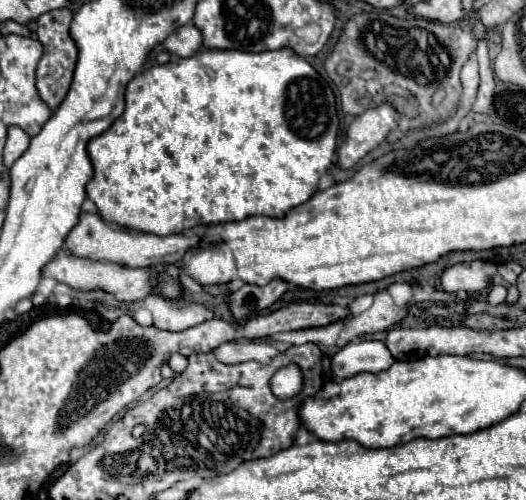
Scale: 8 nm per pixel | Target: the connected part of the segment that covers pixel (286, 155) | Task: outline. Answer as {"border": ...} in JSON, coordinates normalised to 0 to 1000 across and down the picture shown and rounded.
{"border":[[[386,98],[367,114],[329,118],[314,126],[314,134],[291,130],[287,138],[264,146],[245,162],[238,182],[238,206],[241,206],[238,226],[200,266],[177,274],[165,290],[165,306],[181,338],[177,358],[165,366],[165,394],[184,410],[184,422],[200,446],[222,446],[226,454],[291,466],[291,470],[329,470],[329,466],[363,462],[382,450],[462,442],[477,430],[538,434],[553,414],[580,406],[595,390],[606,354],[625,338],[637,314],[641,258],[644,258],[637,190],[625,166],[580,118],[572,118],[568,110],[546,98],[496,102],[496,106],[470,106],[451,98],[439,102]]]}

